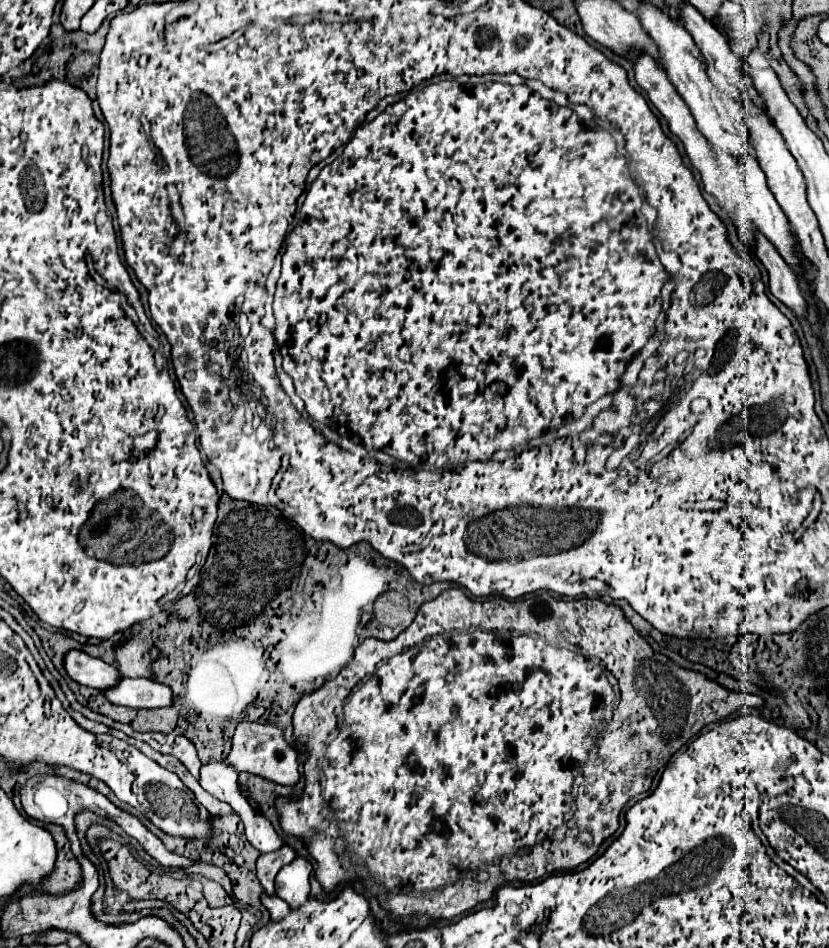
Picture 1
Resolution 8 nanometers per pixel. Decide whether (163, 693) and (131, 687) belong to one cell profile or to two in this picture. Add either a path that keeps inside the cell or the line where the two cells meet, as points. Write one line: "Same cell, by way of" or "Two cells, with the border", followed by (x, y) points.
Same cell, by way of (147, 687)

